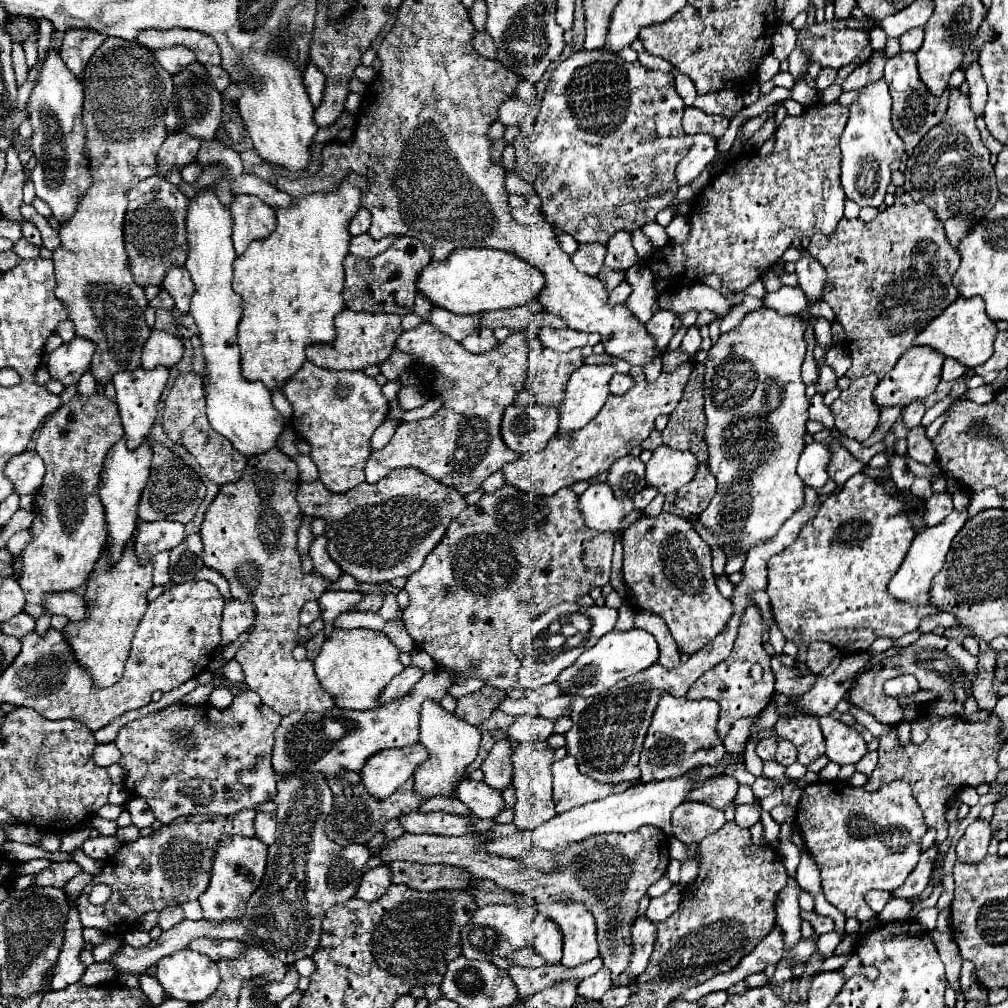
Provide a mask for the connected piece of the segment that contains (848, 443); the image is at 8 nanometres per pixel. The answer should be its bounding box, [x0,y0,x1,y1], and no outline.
[831,427,886,464]

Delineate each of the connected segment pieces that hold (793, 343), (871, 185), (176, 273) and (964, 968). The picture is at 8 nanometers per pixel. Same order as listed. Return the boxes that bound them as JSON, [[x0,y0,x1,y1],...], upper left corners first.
[[699,308,811,558],[841,80,905,208],[163,266,193,314],[959,960,977,990]]

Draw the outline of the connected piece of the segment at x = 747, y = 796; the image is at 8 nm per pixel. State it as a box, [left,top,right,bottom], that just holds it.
[734,785,759,806]

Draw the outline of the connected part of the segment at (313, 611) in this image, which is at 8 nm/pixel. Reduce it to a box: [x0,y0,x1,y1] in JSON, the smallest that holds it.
[301,602,319,622]

